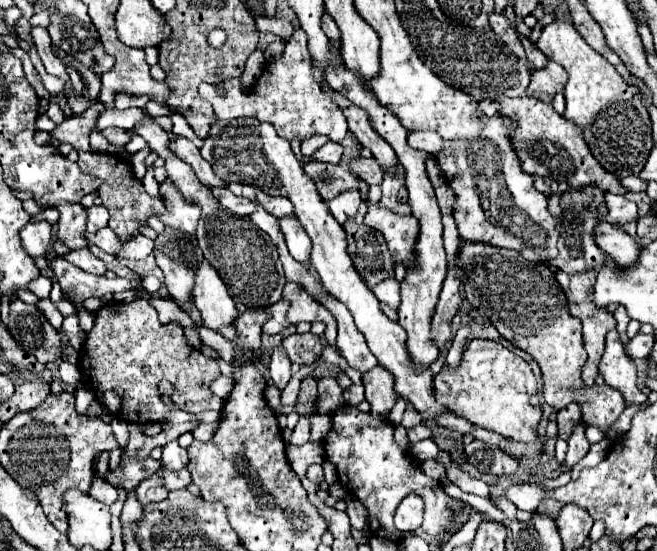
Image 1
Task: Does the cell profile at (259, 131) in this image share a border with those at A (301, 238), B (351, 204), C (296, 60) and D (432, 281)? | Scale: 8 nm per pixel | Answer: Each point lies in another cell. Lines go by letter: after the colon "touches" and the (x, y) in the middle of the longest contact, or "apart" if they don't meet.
A: touches (307, 235)
B: touches (331, 214)
C: touches (257, 119)
D: touches (407, 350)

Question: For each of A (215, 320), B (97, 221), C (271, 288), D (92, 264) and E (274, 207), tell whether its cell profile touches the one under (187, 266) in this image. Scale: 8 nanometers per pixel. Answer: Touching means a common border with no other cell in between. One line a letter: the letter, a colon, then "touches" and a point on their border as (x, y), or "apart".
A: touches (194, 279)
B: apart
C: touches (199, 246)
D: apart
E: apart

